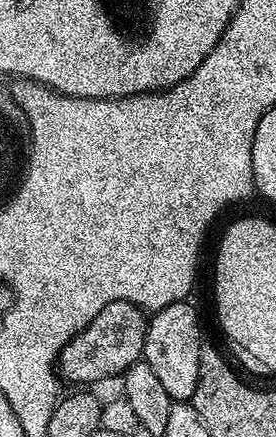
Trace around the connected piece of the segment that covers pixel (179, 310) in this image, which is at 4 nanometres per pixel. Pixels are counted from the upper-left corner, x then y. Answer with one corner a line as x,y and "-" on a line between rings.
190,300
178,301
164,309
154,310
147,323
142,360
153,367
157,379
169,391
172,402
187,403
197,391
199,360
205,337
199,330
199,313

